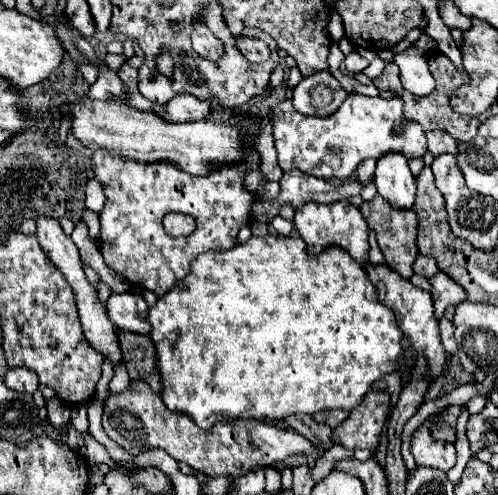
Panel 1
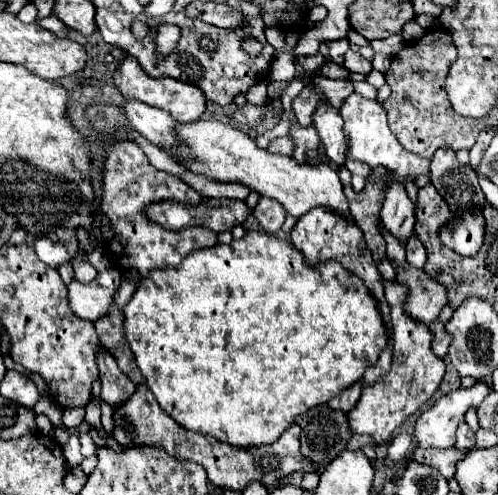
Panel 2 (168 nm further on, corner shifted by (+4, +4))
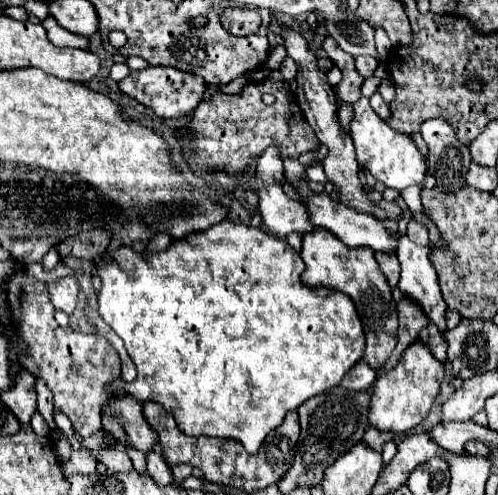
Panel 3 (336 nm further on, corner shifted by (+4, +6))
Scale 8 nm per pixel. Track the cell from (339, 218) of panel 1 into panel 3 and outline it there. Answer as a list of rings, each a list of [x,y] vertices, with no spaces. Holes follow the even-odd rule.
[[[316,228],[310,234],[304,234],[302,238],[302,252],[300,252],[306,270],[302,274],[302,282],[306,286],[324,286],[332,290],[340,290],[348,294],[360,314],[364,336],[366,336],[366,348],[364,348],[364,360],[374,370],[390,358],[396,342],[398,342],[398,312],[396,302],[392,298],[392,288],[386,282],[386,276],[382,274],[374,252],[372,250],[350,250],[346,244],[338,242],[334,234],[328,230]]]

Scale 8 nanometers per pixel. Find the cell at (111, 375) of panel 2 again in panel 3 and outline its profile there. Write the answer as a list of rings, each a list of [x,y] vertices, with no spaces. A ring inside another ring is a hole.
[[[120,394],[114,400],[114,406],[106,408],[102,424],[106,430],[110,430],[110,434],[116,436],[120,444],[132,446],[146,456],[158,442],[158,434],[142,416],[142,404],[128,394]]]

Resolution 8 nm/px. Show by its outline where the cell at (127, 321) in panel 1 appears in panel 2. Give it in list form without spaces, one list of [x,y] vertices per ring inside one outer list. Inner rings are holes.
[[[102,248],[90,252],[88,260],[96,266],[98,276],[90,284],[72,280],[68,284],[68,300],[76,316],[96,322],[114,306],[114,294],[120,288],[120,272],[110,266],[110,260]]]

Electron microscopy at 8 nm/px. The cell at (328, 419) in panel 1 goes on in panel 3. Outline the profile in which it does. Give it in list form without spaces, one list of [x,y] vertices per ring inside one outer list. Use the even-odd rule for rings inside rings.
[[[360,360],[350,368],[350,372],[346,372],[342,386],[346,386],[348,390],[364,390],[374,382],[374,378],[376,378],[376,372],[364,360]]]

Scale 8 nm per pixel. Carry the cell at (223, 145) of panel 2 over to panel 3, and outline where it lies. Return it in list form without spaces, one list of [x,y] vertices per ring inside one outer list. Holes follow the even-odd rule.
[[[300,182],[300,184],[296,186],[296,190],[300,192],[300,196],[306,198],[304,204],[306,204],[306,208],[310,210],[312,222],[314,222],[318,228],[330,230],[330,232],[332,232],[338,240],[342,240],[348,248],[370,248],[370,250],[374,250],[374,252],[394,254],[396,248],[398,248],[398,240],[400,240],[400,236],[406,232],[408,221],[412,218],[412,214],[406,203],[403,198],[399,196],[395,201],[403,210],[403,216],[398,221],[398,234],[392,236],[392,234],[384,228],[384,224],[382,224],[378,218],[374,218],[374,216],[370,216],[370,214],[362,214],[362,212],[356,212],[356,210],[350,210],[348,206],[342,206],[340,202],[334,202],[328,194],[314,194],[314,192],[310,192],[310,188],[308,188],[304,182]]]

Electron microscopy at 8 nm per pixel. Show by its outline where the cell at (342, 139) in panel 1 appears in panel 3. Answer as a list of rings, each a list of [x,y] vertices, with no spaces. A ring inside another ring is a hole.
[[[360,98],[354,104],[354,122],[352,122],[352,136],[354,136],[354,146],[356,146],[356,156],[358,164],[366,166],[372,176],[380,182],[384,182],[388,188],[404,190],[414,184],[422,184],[428,172],[426,158],[420,154],[418,146],[408,134],[392,130],[386,122],[378,118],[378,114],[372,110],[368,104],[368,98]]]

